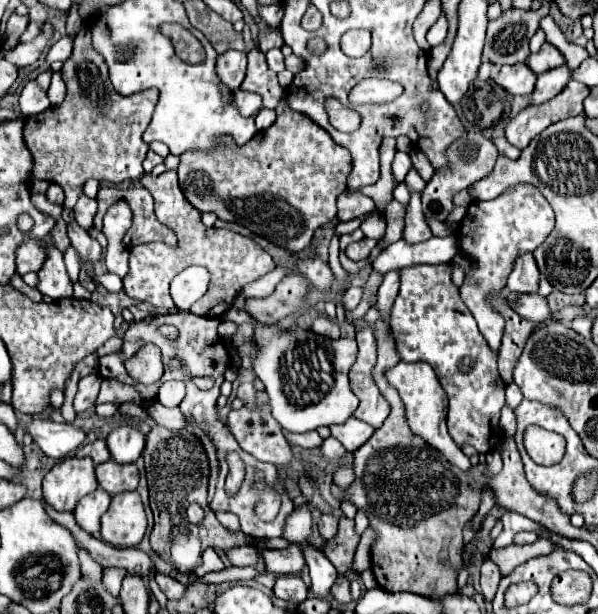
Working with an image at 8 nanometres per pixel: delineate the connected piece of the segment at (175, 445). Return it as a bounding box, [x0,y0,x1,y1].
[142,415,248,569]

